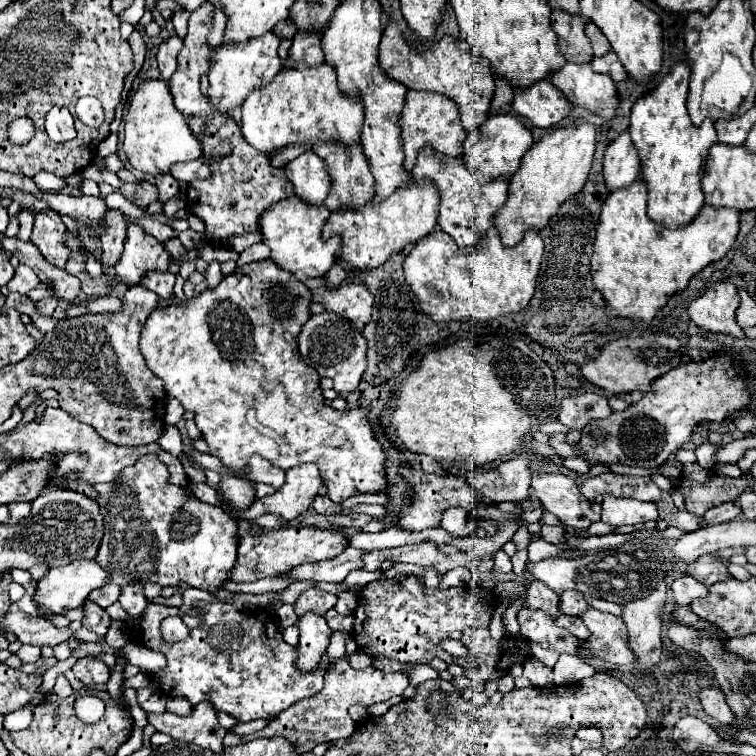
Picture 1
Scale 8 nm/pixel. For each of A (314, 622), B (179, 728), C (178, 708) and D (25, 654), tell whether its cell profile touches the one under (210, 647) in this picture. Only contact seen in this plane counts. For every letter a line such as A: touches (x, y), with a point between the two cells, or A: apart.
A: touches (298, 668)
B: touches (207, 702)
C: touches (183, 698)
D: apart

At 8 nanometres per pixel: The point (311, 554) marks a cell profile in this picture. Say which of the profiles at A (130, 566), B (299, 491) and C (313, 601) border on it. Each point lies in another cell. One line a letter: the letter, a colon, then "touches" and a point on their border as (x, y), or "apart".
A: touches (236, 558)
B: touches (288, 524)
C: apart

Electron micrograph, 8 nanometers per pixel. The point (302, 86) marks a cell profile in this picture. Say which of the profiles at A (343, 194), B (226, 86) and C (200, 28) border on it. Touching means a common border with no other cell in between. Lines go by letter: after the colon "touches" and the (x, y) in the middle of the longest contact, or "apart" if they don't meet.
A: touches (328, 142)
B: touches (259, 88)
C: touches (248, 142)

